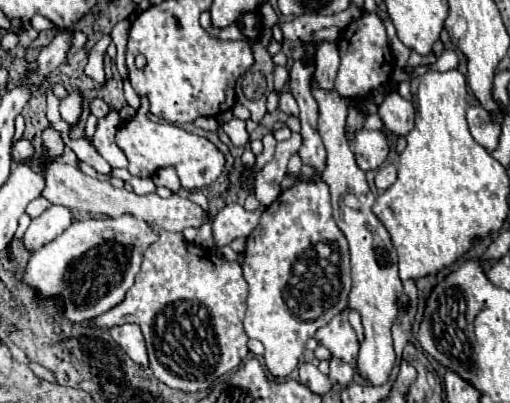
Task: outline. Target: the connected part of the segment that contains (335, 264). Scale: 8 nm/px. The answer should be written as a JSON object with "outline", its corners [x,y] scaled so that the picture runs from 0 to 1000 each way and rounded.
{"outline":[[[582,149],[571,169],[571,228],[586,258],[586,298],[590,298],[590,337],[594,362],[584,375],[594,407],[618,422],[614,452],[586,452],[547,481],[547,491],[520,516],[508,541],[504,566],[484,591],[480,640],[476,640],[476,685],[488,705],[488,739],[484,739],[484,774],[480,774],[480,824],[488,839],[504,839],[520,859],[520,908],[539,938],[563,938],[578,913],[598,868],[598,849],[637,809],[653,784],[673,774],[680,759],[680,730],[688,720],[688,670],[684,670],[684,620],[680,591],[665,571],[649,531],[649,496],[645,467],[629,447],[629,427],[637,417],[637,367],[624,328],[622,253],[610,233],[610,179],[614,159]]]}

